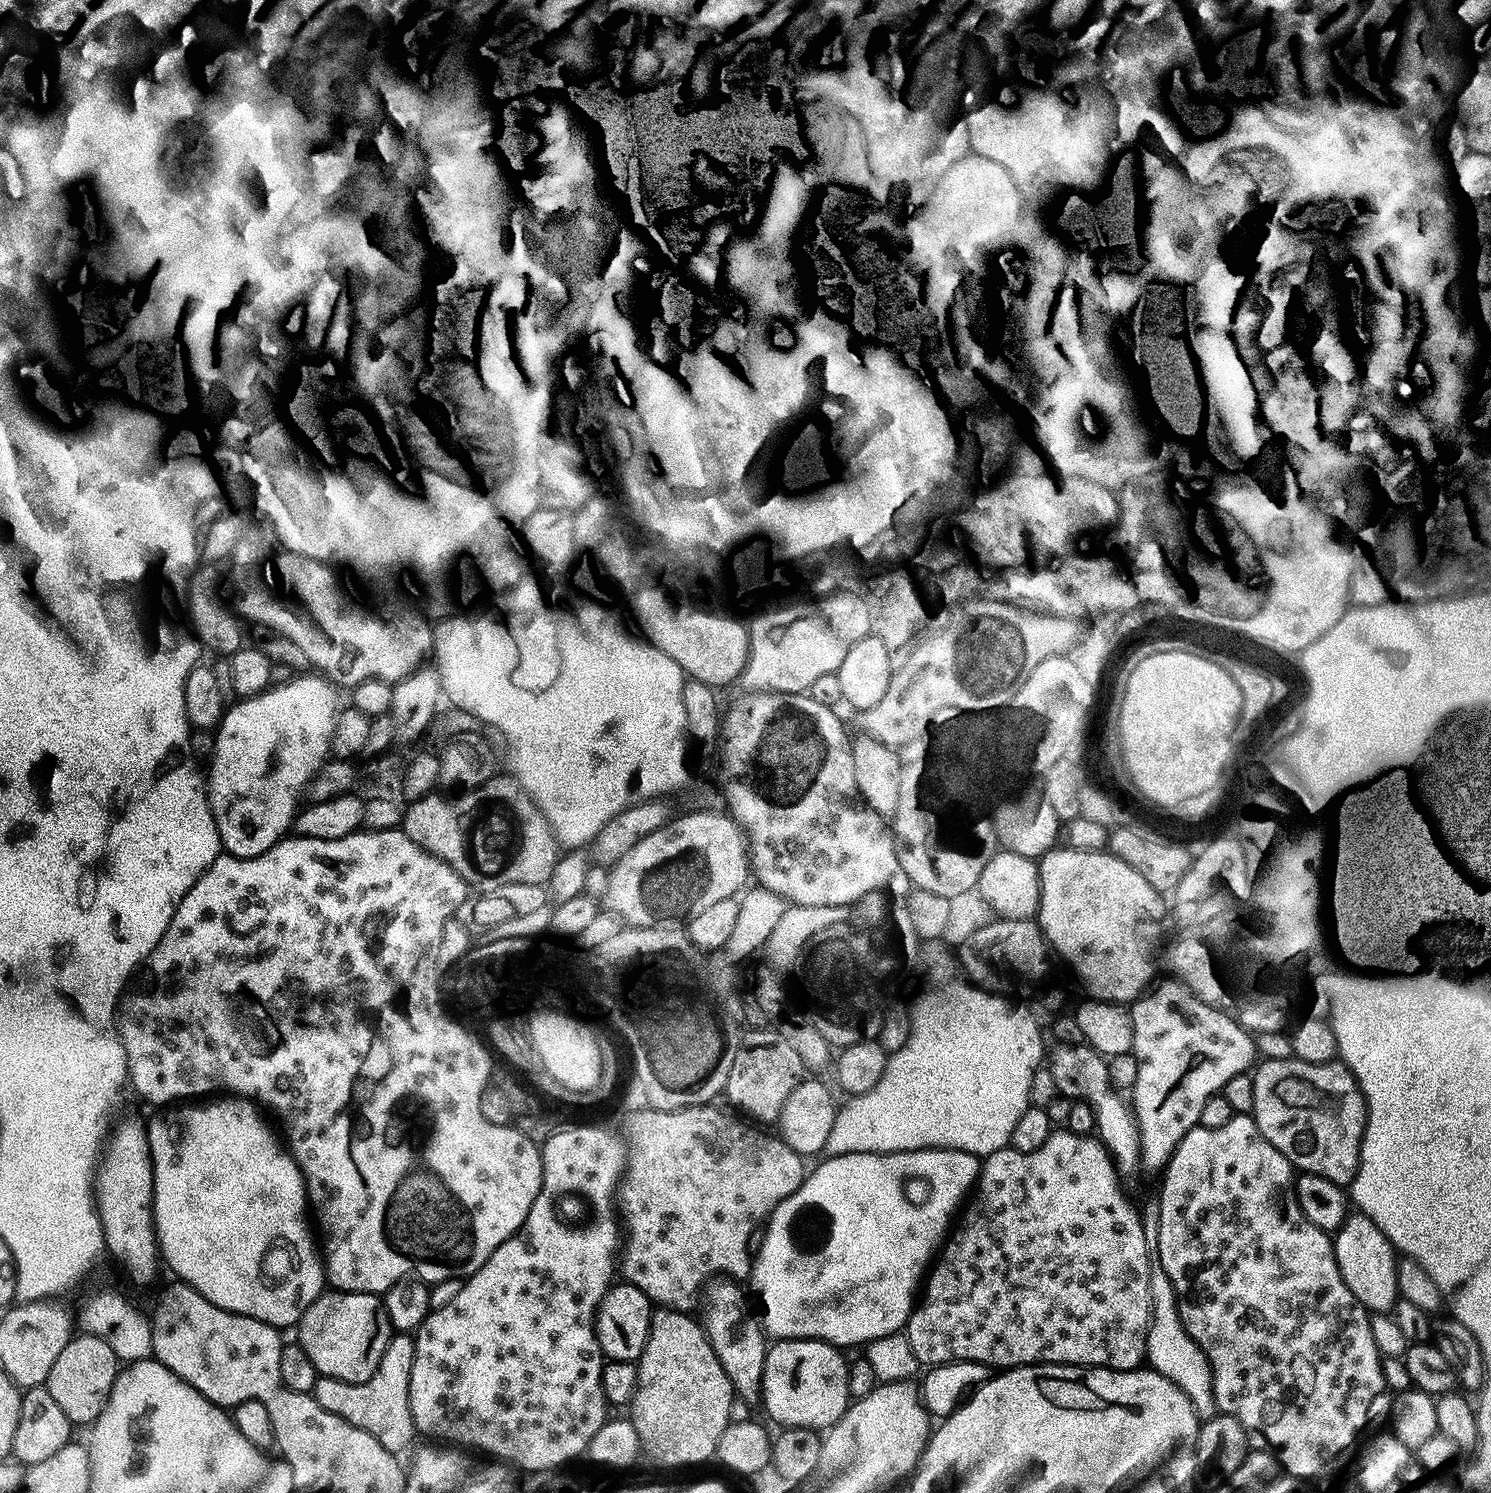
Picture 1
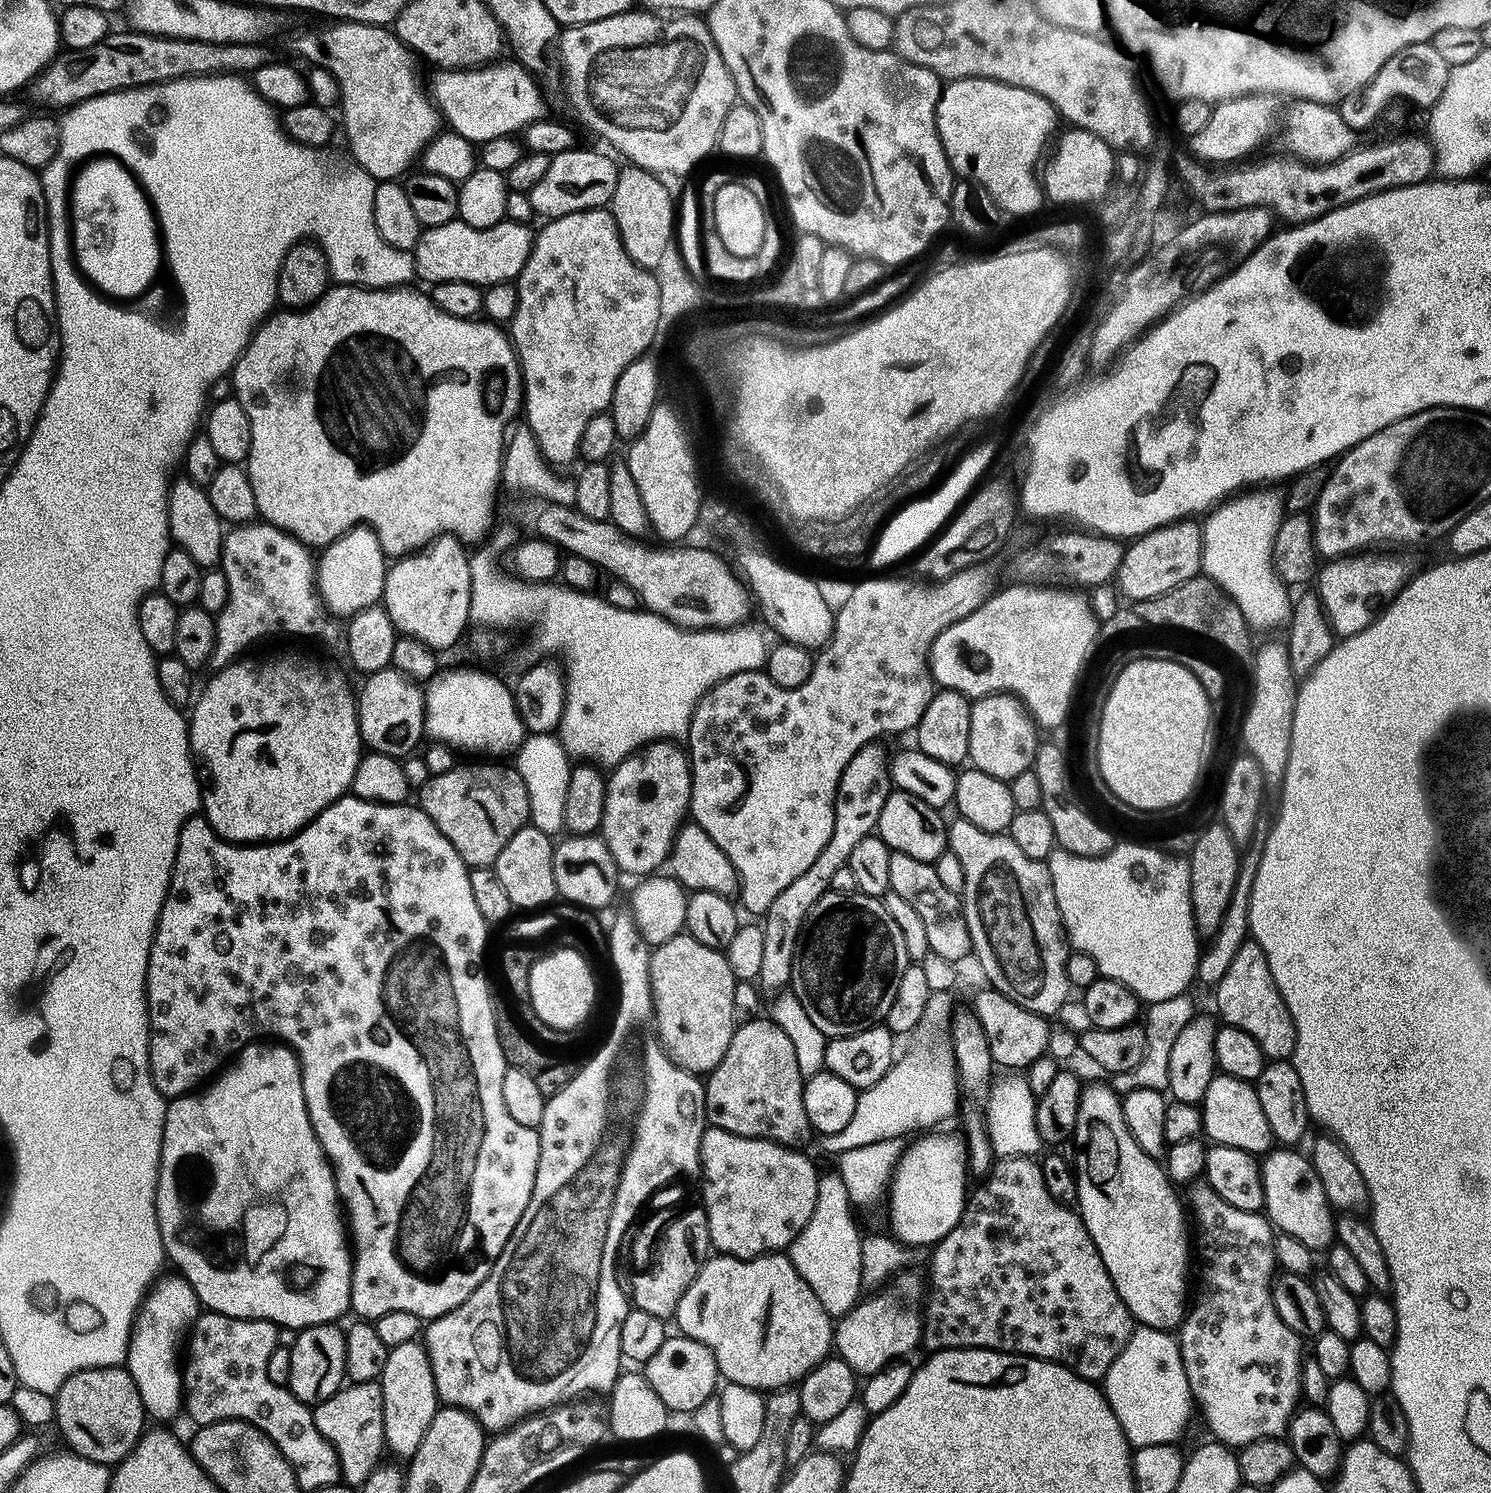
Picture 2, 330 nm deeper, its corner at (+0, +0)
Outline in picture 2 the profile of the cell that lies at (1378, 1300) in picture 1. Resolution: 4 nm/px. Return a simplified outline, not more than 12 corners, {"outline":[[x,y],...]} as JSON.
{"outline":[[1263,1157],[1263,1211],[1283,1235],[1324,1250],[1334,1209],[1311,1159]]}

